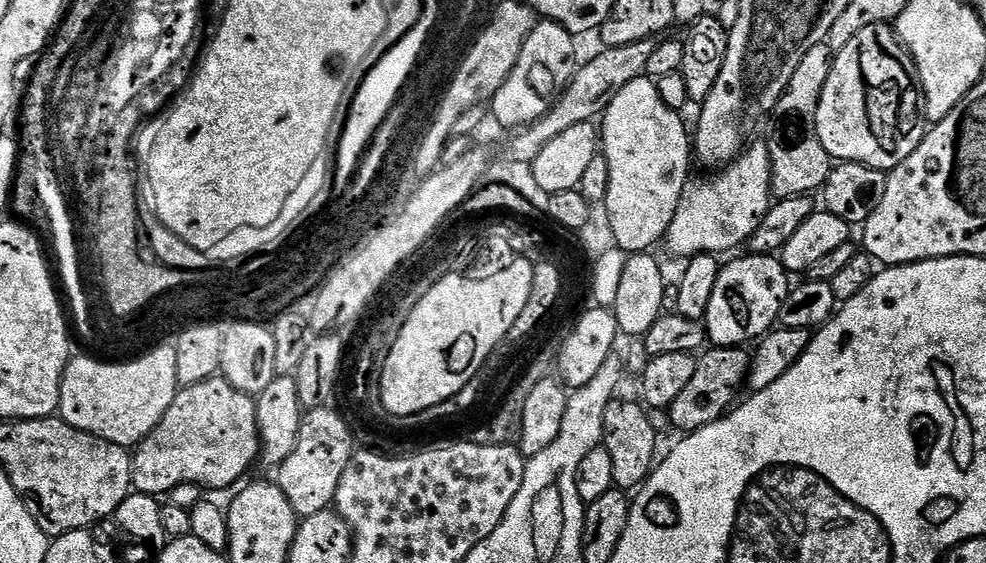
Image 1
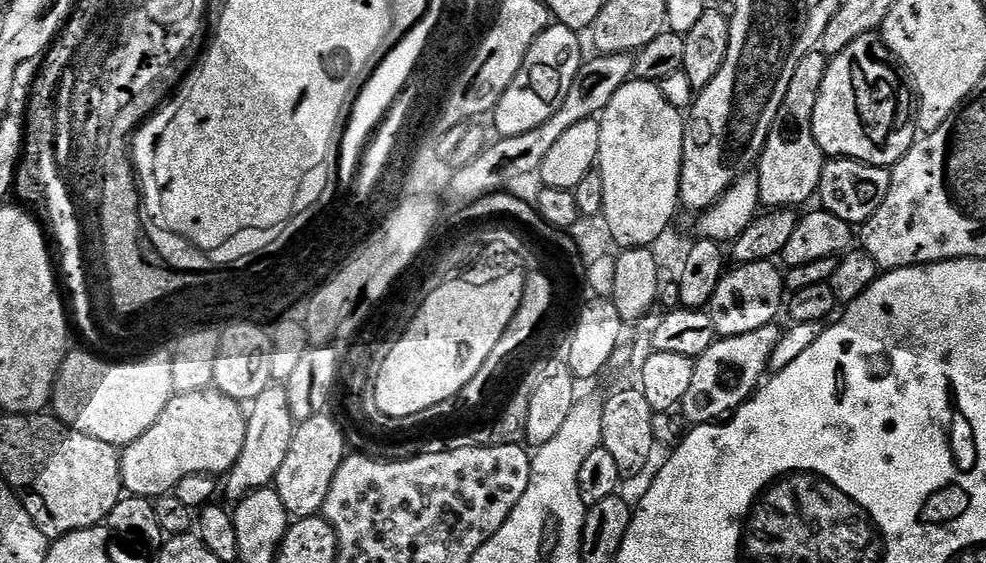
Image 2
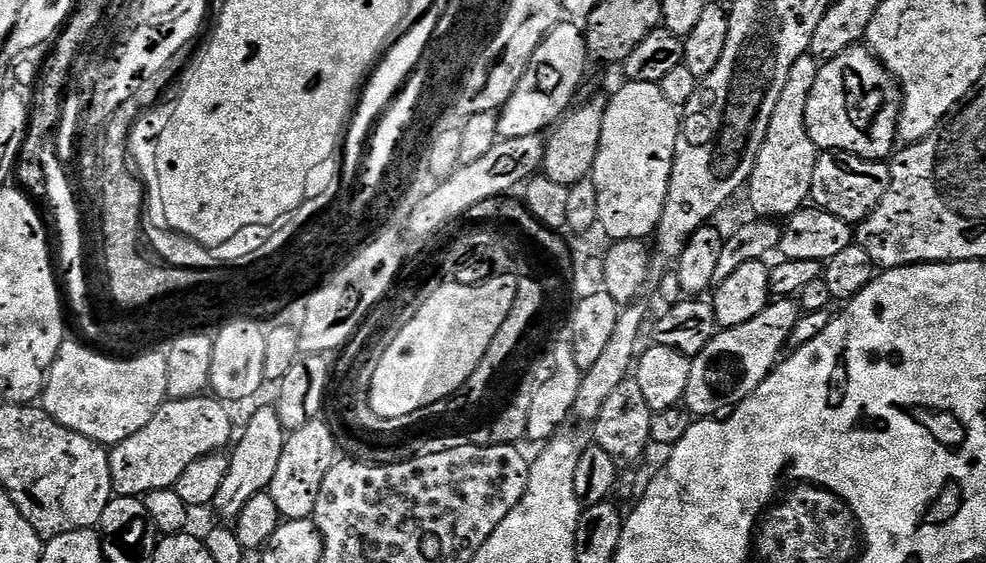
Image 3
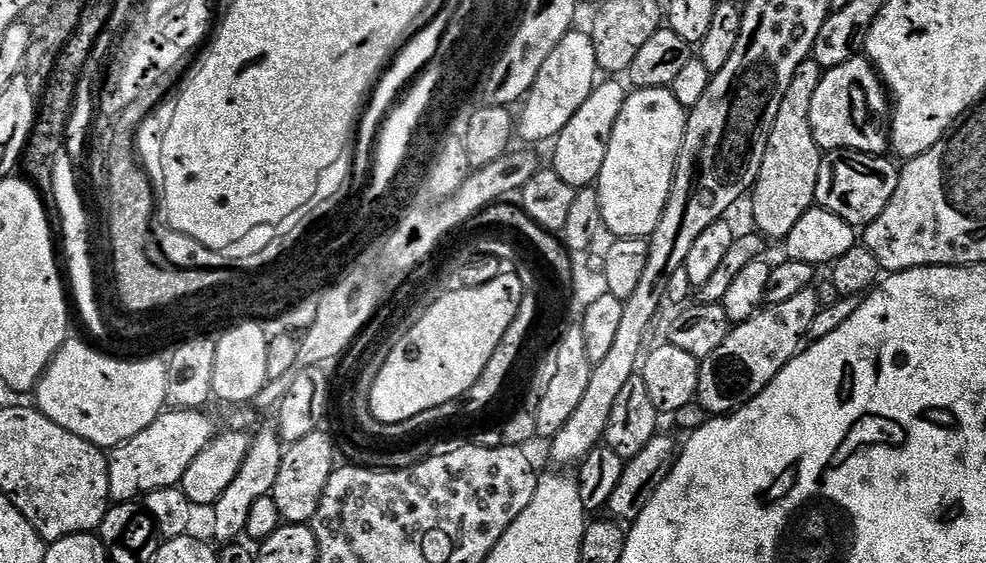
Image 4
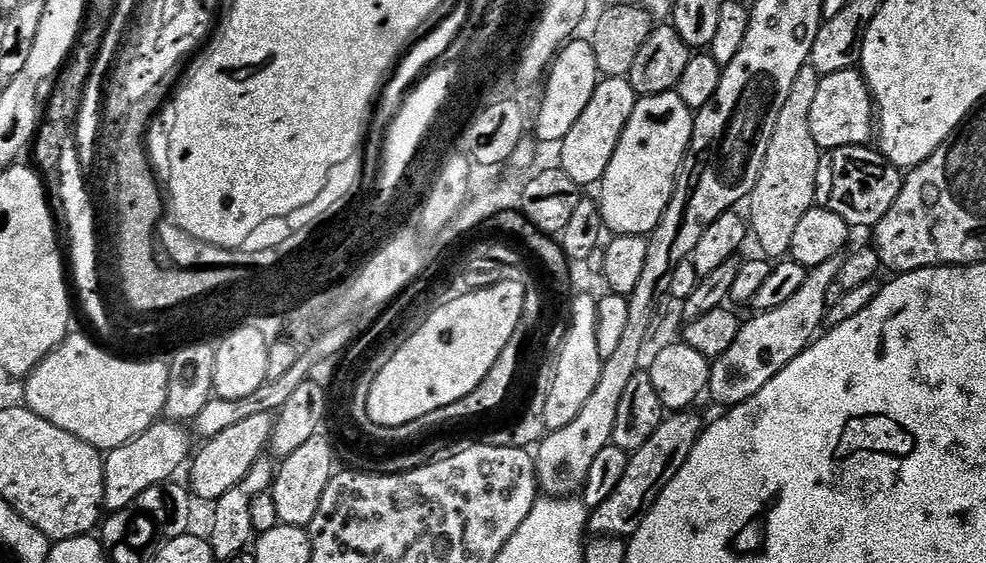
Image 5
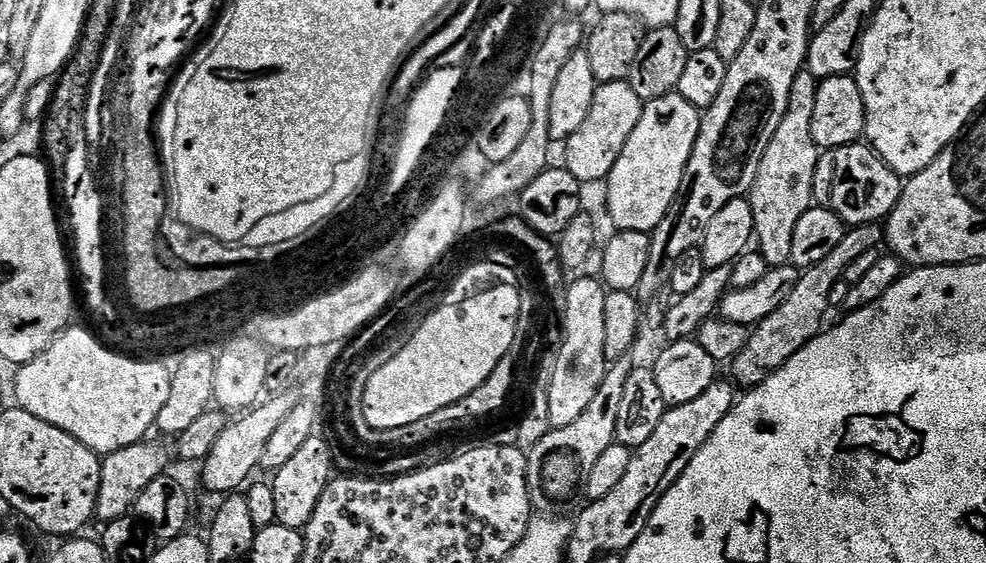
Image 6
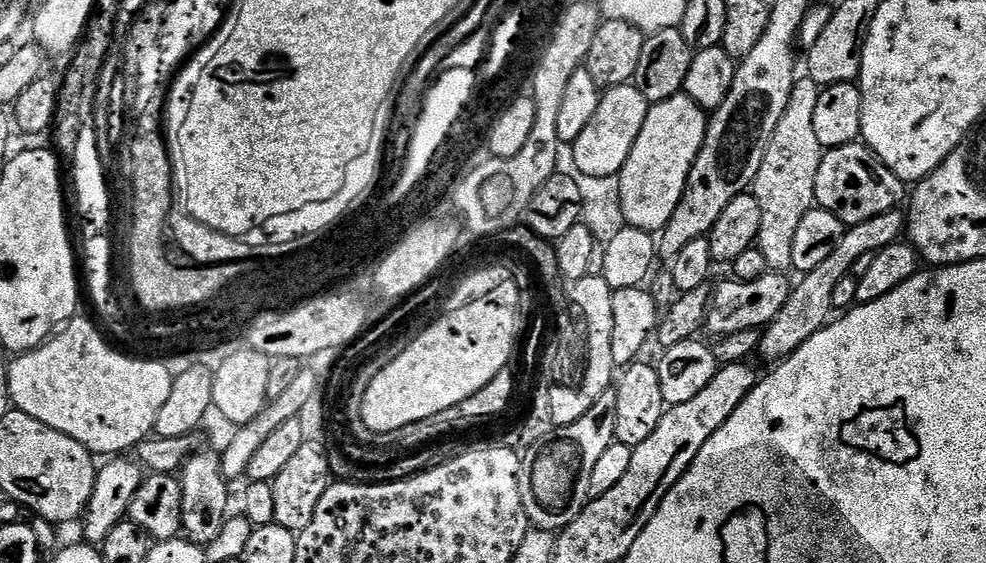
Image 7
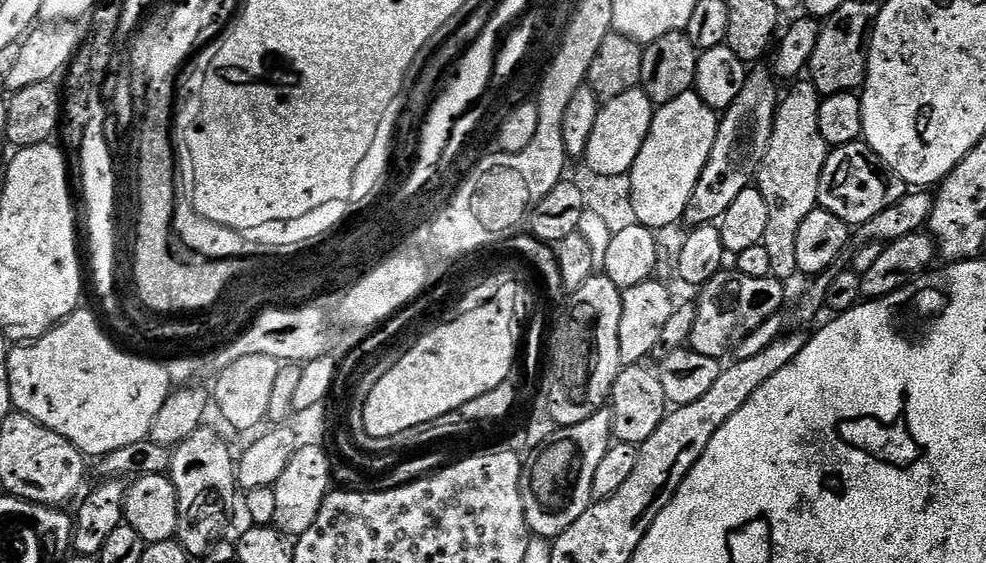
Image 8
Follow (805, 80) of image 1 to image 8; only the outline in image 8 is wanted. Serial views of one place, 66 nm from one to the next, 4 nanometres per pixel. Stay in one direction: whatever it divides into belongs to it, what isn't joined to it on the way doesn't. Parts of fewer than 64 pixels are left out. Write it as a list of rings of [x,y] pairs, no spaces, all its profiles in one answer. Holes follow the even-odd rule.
[[[811,82],[793,83],[788,93],[783,93],[776,106],[776,117],[770,134],[766,154],[756,172],[755,187],[766,198],[770,218],[766,222],[763,244],[770,258],[772,276],[788,282],[798,272],[798,229],[806,222],[806,214],[818,207],[818,182],[822,182],[822,170],[828,161],[830,146],[818,130],[818,110],[821,94]]]

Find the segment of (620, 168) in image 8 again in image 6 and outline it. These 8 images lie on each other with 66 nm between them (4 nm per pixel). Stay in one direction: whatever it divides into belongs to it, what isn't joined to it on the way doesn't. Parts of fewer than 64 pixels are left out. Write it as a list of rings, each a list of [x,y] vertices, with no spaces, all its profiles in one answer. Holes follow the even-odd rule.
[[[627,80],[599,85],[590,106],[590,114],[586,114],[582,126],[578,126],[578,130],[574,130],[574,134],[570,134],[563,145],[563,167],[568,168],[581,184],[607,180],[610,170],[614,170],[614,162],[618,162],[618,154],[622,154],[622,146],[626,146],[634,126],[638,126],[638,118],[642,118],[644,106],[645,101],[634,94]]]

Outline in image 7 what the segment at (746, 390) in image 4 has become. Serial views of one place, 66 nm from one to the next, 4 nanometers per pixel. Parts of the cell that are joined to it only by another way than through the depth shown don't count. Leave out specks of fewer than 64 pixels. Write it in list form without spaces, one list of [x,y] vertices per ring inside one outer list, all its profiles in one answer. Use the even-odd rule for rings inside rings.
[[[899,207],[890,209],[886,214],[878,214],[874,218],[866,218],[866,222],[858,222],[851,225],[845,231],[842,242],[838,242],[836,249],[812,272],[803,273],[804,280],[799,285],[793,287],[792,292],[788,295],[786,306],[774,317],[769,324],[763,329],[760,337],[759,355],[765,356],[771,362],[787,360],[793,356],[800,347],[806,343],[811,336],[818,334],[823,330],[824,325],[829,323],[833,315],[832,306],[834,286],[842,278],[850,275],[854,262],[862,258],[862,254],[875,254],[881,248],[897,243],[905,235],[906,216]]]

